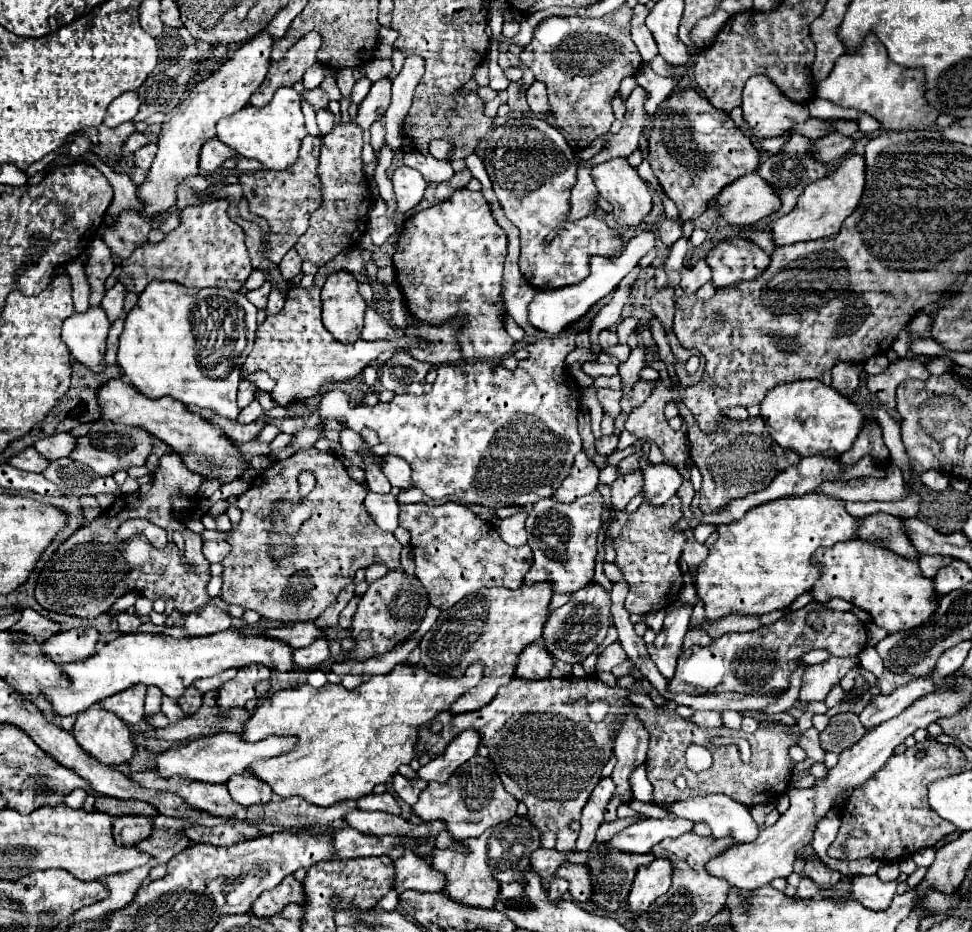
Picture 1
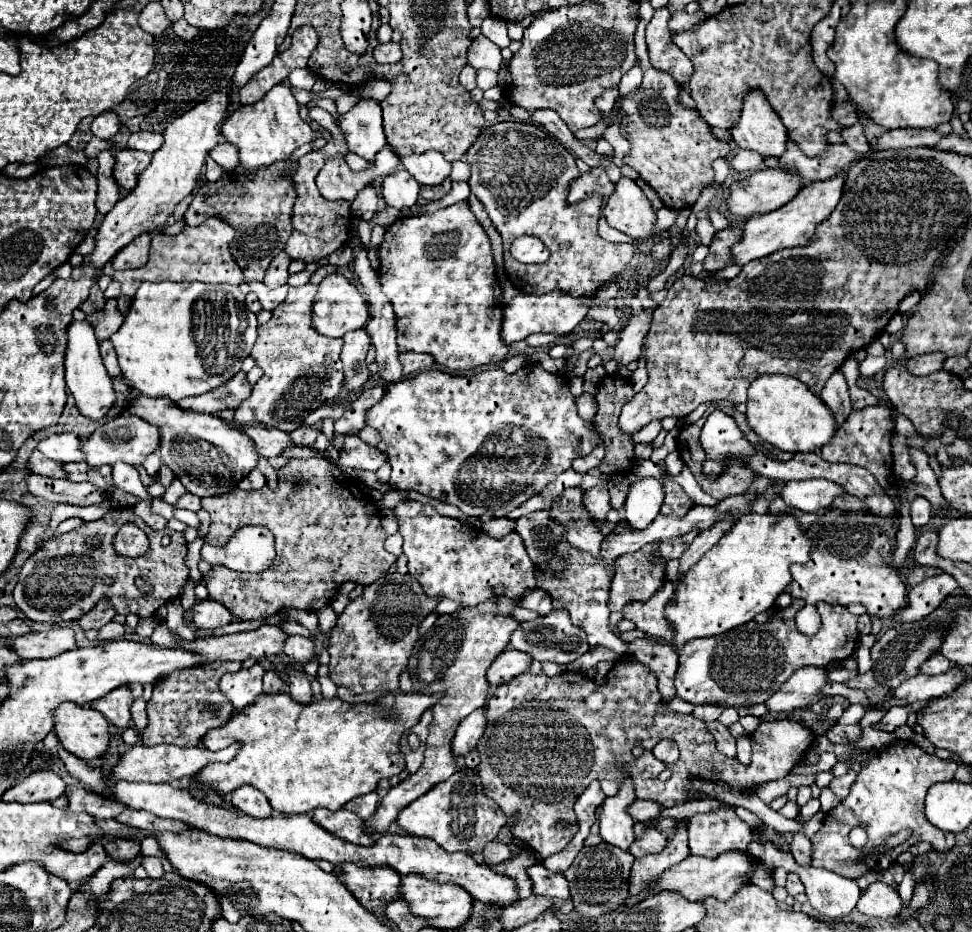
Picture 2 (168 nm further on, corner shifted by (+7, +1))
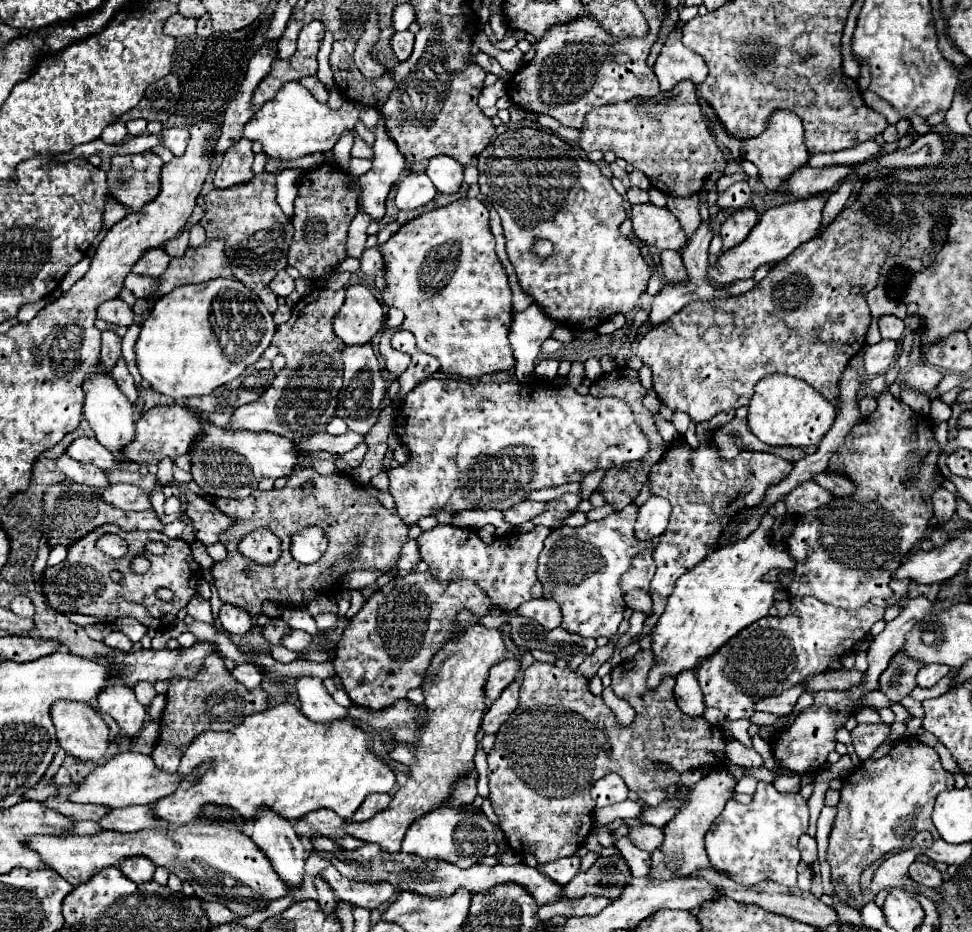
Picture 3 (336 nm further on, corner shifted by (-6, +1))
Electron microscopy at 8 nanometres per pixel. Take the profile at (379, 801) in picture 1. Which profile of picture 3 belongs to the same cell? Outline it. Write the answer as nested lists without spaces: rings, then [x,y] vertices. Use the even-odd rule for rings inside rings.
[[[372,793],[364,799],[364,803],[360,805],[360,809],[354,813],[354,821],[366,821],[370,817],[374,817],[380,809],[386,809],[390,803],[390,795],[388,793]]]

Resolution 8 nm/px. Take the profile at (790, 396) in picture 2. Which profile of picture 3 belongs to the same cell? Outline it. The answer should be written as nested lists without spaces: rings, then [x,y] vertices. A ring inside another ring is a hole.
[[[774,373],[756,383],[756,391],[748,405],[746,423],[748,429],[766,445],[808,447],[822,441],[822,437],[830,431],[834,419],[836,407],[828,399],[824,399],[814,387],[800,379]]]

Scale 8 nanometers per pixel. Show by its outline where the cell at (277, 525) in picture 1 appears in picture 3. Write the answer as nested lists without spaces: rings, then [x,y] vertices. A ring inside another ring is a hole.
[[[306,467],[294,471],[284,489],[258,489],[246,499],[216,499],[214,503],[222,513],[236,519],[236,523],[220,535],[220,543],[228,549],[228,557],[212,567],[214,585],[222,603],[242,607],[250,615],[262,611],[262,601],[304,607],[318,595],[334,597],[342,589],[340,577],[354,569],[382,569],[386,573],[396,573],[392,565],[396,563],[402,545],[408,541],[408,527],[404,527],[398,513],[386,509],[377,498],[370,496],[361,485],[354,485],[354,480],[342,473],[322,477],[314,469]],[[306,481],[312,481],[312,493],[302,491]],[[312,525],[322,527],[330,543],[320,561],[302,565],[290,555],[290,535]],[[258,527],[272,529],[272,533],[282,541],[280,559],[270,567],[260,567],[254,561],[248,561],[238,549],[240,539]],[[356,539],[362,541],[358,551],[354,549]]]

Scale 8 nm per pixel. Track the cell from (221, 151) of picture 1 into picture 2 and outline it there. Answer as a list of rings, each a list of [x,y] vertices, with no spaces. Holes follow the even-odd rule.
[[[219,143],[211,153],[211,159],[217,161],[217,165],[221,165],[225,171],[231,171],[239,165],[239,157],[237,157],[237,149],[231,143]]]

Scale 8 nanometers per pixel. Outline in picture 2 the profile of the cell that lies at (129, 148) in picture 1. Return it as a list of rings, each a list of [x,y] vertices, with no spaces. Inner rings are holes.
[[[139,131],[135,135],[129,137],[127,141],[127,147],[131,149],[139,149],[139,151],[145,151],[145,153],[153,153],[161,147],[163,143],[163,135],[161,133],[149,133],[149,131]]]

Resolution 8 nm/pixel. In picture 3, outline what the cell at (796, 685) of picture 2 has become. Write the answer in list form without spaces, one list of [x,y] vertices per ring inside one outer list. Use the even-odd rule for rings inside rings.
[[[796,685],[796,689],[788,689],[776,697],[766,697],[764,701],[758,701],[756,703],[756,711],[762,711],[762,713],[772,713],[776,717],[782,717],[782,715],[790,715],[792,707],[796,705],[798,697],[804,693],[804,687],[802,685]]]

